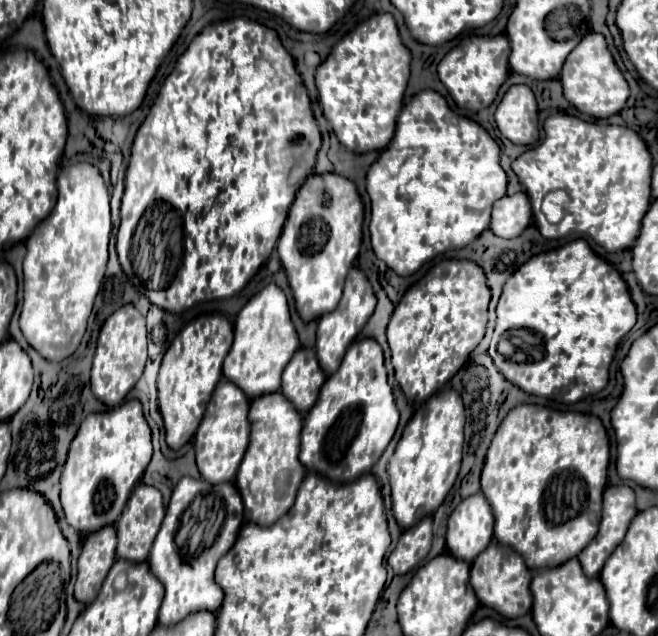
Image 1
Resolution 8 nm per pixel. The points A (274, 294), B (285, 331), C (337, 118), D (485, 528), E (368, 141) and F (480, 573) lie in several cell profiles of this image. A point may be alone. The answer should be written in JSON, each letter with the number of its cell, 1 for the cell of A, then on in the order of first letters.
{"A":1,"B":1,"C":2,"D":3,"E":2,"F":4}

